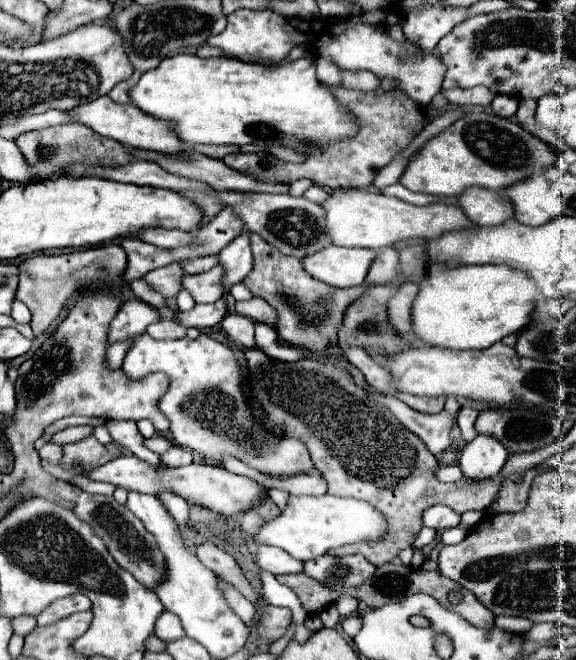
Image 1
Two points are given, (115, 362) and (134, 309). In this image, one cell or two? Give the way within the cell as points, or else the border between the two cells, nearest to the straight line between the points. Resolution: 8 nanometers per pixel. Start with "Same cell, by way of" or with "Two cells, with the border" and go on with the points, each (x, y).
Two cells, with the border (109, 344), (113, 344), (114, 342), (119, 342), (122, 340), (129, 340), (130, 338), (134, 339)

